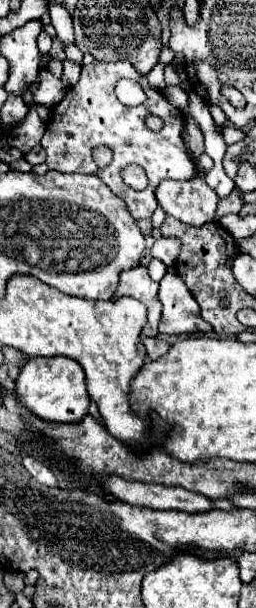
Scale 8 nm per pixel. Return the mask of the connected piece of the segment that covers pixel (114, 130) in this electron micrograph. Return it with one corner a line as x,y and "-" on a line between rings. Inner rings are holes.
94,61
90,65
82,65
78,83
66,91
64,99
58,105
52,107
50,121
40,145
46,151
48,167
58,173
76,173
76,157
84,157
78,161
80,167
100,175
100,179
128,205
128,211
134,219
148,219
154,213
154,189
162,179
190,179
196,175
196,165
184,145
182,129
184,119
180,119
180,111
172,103
168,103
168,99
160,91
150,87
146,75
138,75
138,71
134,71
134,67
126,61
-
122,77
130,77
142,85
148,97
142,105
126,107
116,99
114,87
-
148,113
156,113
164,119
164,127
158,133
152,133
144,125
144,117
-
98,145
106,145
114,155
112,163
104,169
100,169
92,159
92,151
-
132,163
140,165
146,171
148,187
144,191
134,191
122,181
122,169

